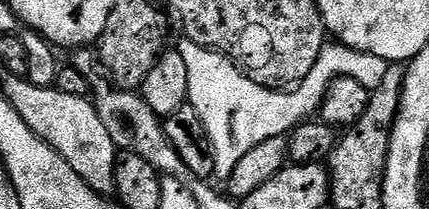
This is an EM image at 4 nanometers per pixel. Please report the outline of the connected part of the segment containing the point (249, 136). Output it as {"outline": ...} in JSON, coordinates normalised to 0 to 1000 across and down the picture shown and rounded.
{"outline":[[[436,177],[422,182],[415,239],[424,292],[434,292],[434,349],[443,368],[438,493],[462,541],[462,560],[471,560],[471,598],[480,598],[480,636],[490,656],[490,694],[499,732],[501,852],[513,866],[529,866],[536,828],[545,828],[545,804],[555,794],[555,770],[564,770],[564,751],[573,751],[583,713],[650,646],[669,651],[720,560],[734,555],[760,464],[760,426],[769,426],[781,378],[800,359],[825,368],[825,388],[844,388],[844,407],[865,426],[881,407],[881,388],[890,388],[890,349],[900,349],[904,325],[904,306],[893,282],[876,282],[869,263],[828,244],[804,225],[800,206],[774,196],[751,234],[732,330],[723,330],[723,349],[702,397],[683,411],[678,431],[636,426],[594,397],[529,263],[515,263],[510,244],[499,244],[490,225],[462,215]]]}

